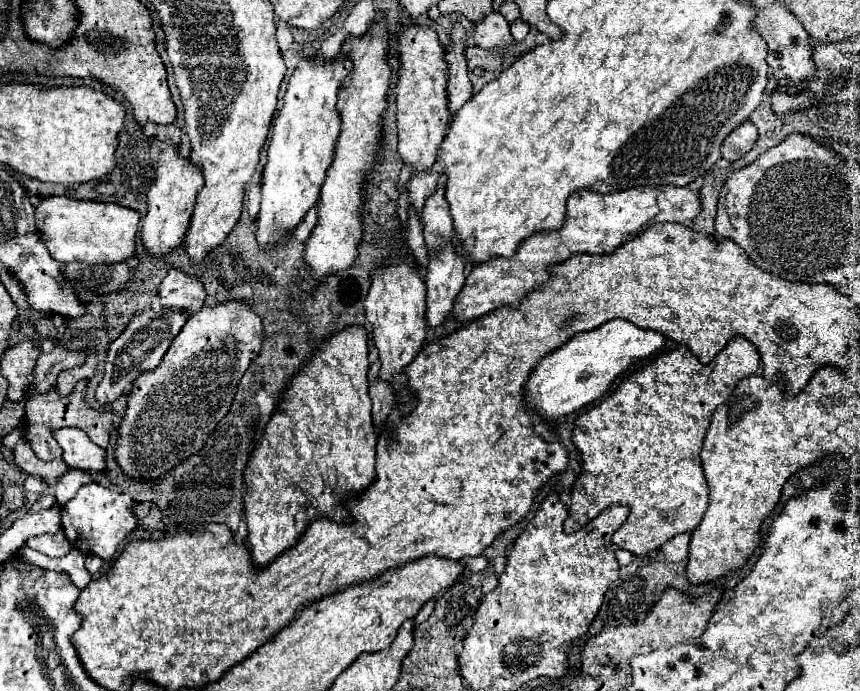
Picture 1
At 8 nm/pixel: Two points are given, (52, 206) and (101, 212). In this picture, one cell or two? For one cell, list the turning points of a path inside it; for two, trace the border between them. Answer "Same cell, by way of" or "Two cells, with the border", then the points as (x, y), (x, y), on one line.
Same cell, by way of (92, 212)

